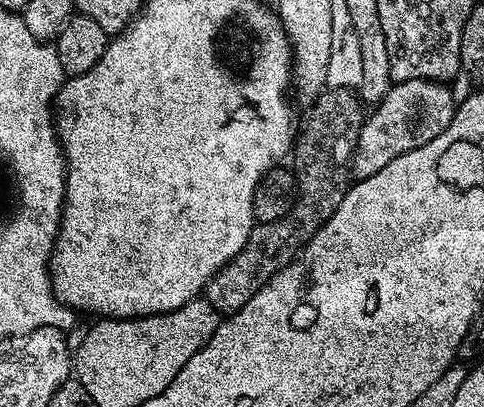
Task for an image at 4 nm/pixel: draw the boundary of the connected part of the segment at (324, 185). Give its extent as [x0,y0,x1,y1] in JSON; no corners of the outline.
[204,87,364,314]

